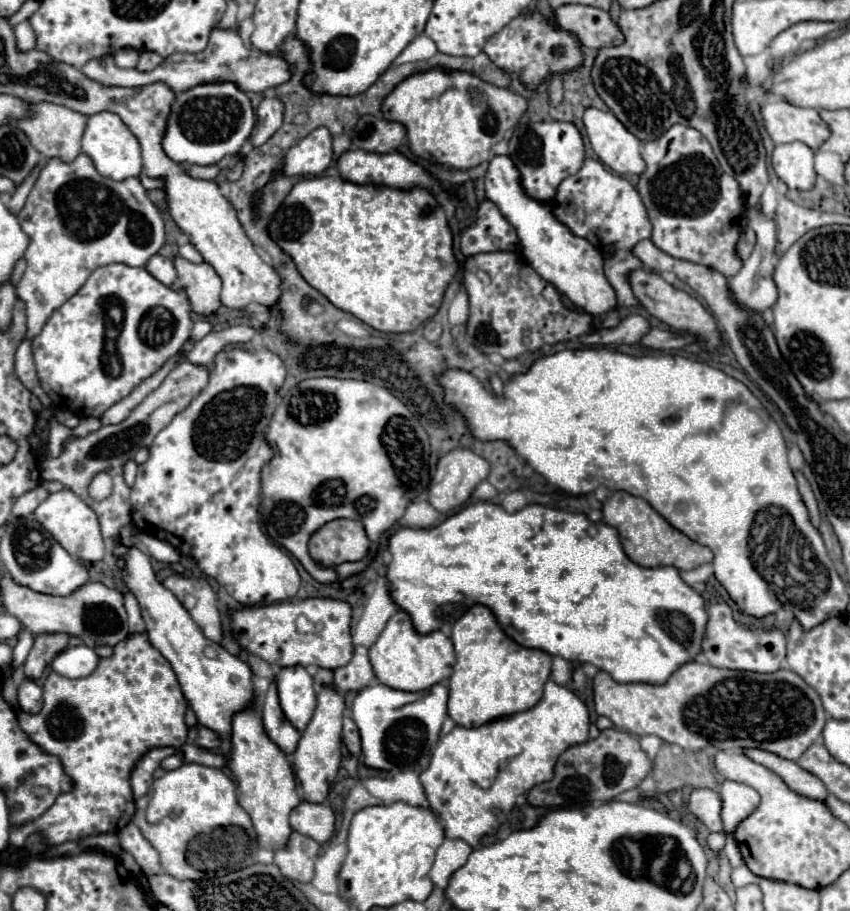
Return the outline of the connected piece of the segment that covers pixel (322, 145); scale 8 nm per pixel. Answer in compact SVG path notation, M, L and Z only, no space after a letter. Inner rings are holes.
M318 127L288 149L282 167L276 173L286 177L320 175L330 163L332 163L332 135L326 127Z

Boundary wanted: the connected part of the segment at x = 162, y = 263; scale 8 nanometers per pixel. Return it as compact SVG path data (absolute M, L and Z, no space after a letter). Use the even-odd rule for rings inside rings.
M152 255L150 259L148 259L148 263L146 263L146 267L144 267L146 271L150 271L150 275L154 275L160 283L164 283L164 285L172 285L174 283L174 279L176 279L176 269L174 269L174 265L170 265L170 259L166 259L166 257L162 257L162 255Z

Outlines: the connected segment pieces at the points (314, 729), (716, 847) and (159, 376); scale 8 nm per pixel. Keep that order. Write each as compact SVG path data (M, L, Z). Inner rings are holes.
M324 687L318 693L318 707L302 731L302 739L298 749L294 751L294 773L300 779L304 801L308 803L324 803L328 799L328 789L332 779L336 779L340 767L340 739L342 739L342 715L344 715L344 699L334 689Z
M720 831L720 833L710 833L708 839L706 839L706 843L708 843L708 847L712 849L714 855L720 855L720 853L722 853L722 847L726 845L726 833L724 833L724 831Z
M174 355L172 359L168 359L160 371L156 371L152 377L148 377L146 381L142 381L126 399L114 403L114 405L102 415L102 419L100 419L102 425L118 425L118 423L122 423L122 421L130 415L130 411L132 411L150 391L154 391L154 389L162 383L162 379L168 375L168 371L170 371L176 363L180 363L180 355Z

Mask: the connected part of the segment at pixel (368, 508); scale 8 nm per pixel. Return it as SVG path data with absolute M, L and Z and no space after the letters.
M334 377L304 379L294 385L276 407L266 441L274 447L274 457L262 469L262 495L266 495L262 497L262 525L268 537L290 551L320 583L338 581L340 573L332 567L322 567L310 557L308 539L318 527L342 517L356 519L364 525L368 539L378 543L380 535L404 515L406 505L430 483L430 443L424 427L400 399L374 383Z

